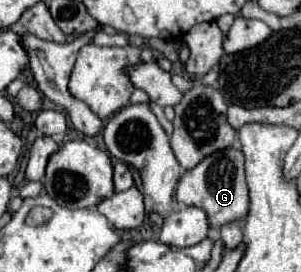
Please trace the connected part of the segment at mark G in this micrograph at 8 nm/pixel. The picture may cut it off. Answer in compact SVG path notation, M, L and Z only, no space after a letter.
M228 148L204 158L196 168L184 172L178 188L176 200L186 206L198 206L208 214L210 228L220 228L230 222L244 222L248 214L248 186L244 176L244 154L236 148Z

